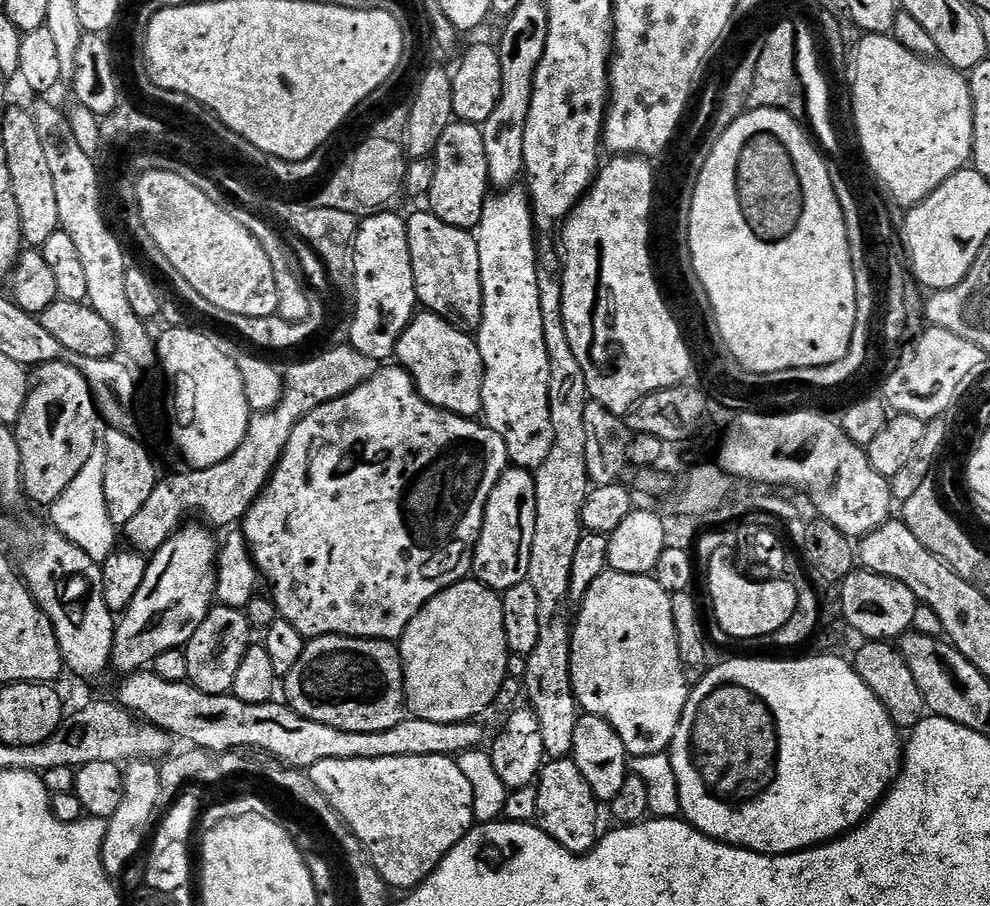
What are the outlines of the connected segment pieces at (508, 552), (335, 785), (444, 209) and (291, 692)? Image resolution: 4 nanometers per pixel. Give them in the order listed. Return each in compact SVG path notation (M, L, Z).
M509 467L498 478L484 507L484 521L480 537L472 554L471 575L503 593L510 586L518 586L528 579L530 546L534 542L536 517L536 477L527 468Z
M403 756L402 758L354 758L353 760L339 760L338 758L326 758L326 762L314 762L314 766L306 769L308 776L307 783L311 787L319 790L326 798L326 802L330 802L330 806L339 814L345 826L353 832L360 840L360 845L364 847L364 851L368 853L368 859L371 860L373 866L378 870L378 874L382 874L382 878L387 882L389 889L404 888L403 890L411 890L417 888L423 880L425 880L431 872L434 871L444 860L452 847L457 844L465 834L474 826L476 815L474 814L474 806L472 805L472 791L470 790L470 782L466 782L466 776L462 774L462 770L456 765L455 759L450 756Z
M454 122L446 126L434 153L434 182L426 197L427 207L446 226L475 230L489 195L486 146L482 143L480 125Z
M317 636L309 639L298 662L294 662L294 670L283 677L282 696L288 707L298 715L322 722L322 726L355 732L390 730L390 726L398 726L398 722L406 716L404 663L400 661L399 647L391 640L359 640L353 636Z

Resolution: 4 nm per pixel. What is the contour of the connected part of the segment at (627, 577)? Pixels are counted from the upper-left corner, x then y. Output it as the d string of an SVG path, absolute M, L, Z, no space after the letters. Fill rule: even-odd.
M606 570L598 578L594 578L590 590L586 590L584 599L579 601L578 608L580 608L580 613L574 616L572 629L572 689L576 695L577 705L587 715L605 720L616 731L618 738L622 738L622 746L629 757L635 758L659 752L667 753L671 749L674 730L682 718L682 710L686 706L690 691L690 682L684 676L684 663L681 662L678 654L678 638L674 630L671 595L666 590L662 590L662 586L658 586L655 575L639 576L638 574L622 574Z

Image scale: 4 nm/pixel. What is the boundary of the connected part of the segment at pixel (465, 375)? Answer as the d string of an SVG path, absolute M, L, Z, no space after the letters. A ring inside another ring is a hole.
M427 310L417 311L412 321L404 328L404 333L398 338L395 359L399 367L406 369L416 387L416 393L428 404L440 408L443 412L453 412L455 416L476 418L482 412L482 354L478 350L475 339L469 333L455 328L438 314Z

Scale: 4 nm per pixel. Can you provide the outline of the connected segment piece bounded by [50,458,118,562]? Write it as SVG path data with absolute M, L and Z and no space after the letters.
M93 458L82 466L78 478L66 486L66 490L50 505L50 524L69 539L78 550L86 550L90 558L103 562L118 548L118 526L106 510L106 490L104 489L103 459Z

